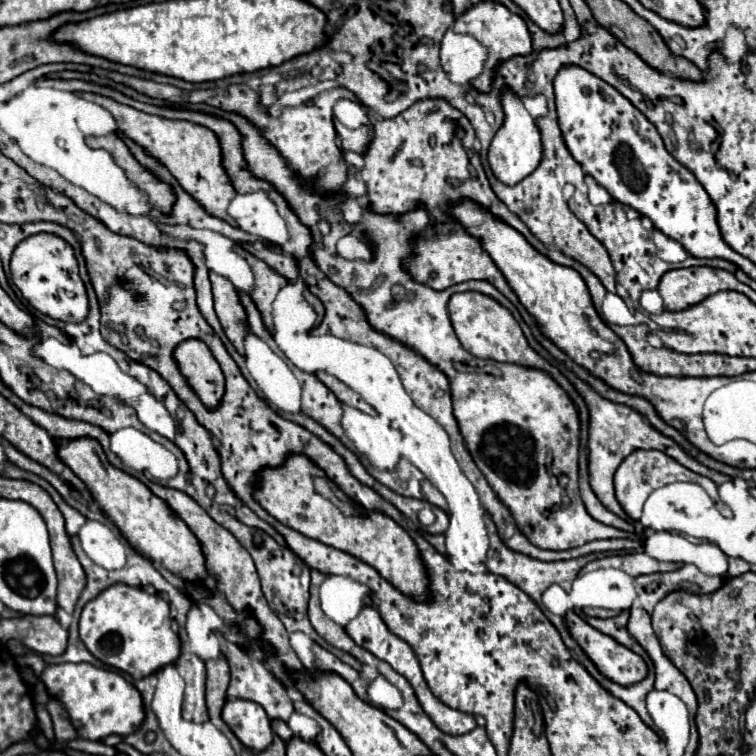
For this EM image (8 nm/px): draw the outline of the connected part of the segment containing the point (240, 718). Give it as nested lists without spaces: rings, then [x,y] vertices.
[[[228,700],[222,710],[222,720],[230,726],[236,738],[254,752],[262,752],[272,744],[274,732],[270,718],[256,702]]]

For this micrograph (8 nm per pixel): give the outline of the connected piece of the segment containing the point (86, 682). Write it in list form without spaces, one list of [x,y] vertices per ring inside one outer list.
[[[52,664],[42,670],[40,678],[48,694],[64,704],[68,718],[80,738],[104,740],[110,734],[128,736],[136,732],[144,720],[140,692],[118,672],[96,668],[92,664]]]

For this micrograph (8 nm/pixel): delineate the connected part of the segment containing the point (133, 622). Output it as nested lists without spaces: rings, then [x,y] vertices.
[[[126,584],[110,586],[84,606],[80,638],[100,662],[130,674],[134,680],[174,664],[180,656],[180,638],[172,630],[168,602],[158,594],[148,594],[142,588]]]

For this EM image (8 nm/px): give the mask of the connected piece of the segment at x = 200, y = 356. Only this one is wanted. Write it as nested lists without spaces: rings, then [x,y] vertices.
[[[190,338],[180,342],[172,356],[202,404],[208,410],[216,410],[224,396],[224,374],[208,346],[198,338]]]

